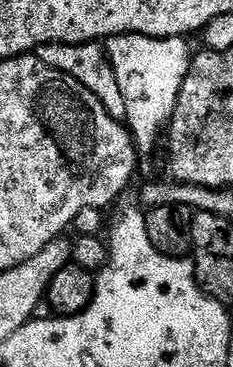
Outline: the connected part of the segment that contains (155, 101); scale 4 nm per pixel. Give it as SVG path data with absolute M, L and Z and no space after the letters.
M120 34L117 38L107 39L108 58L99 41L83 42L77 46L46 44L39 46L34 54L42 64L69 74L75 82L80 82L97 96L103 95L103 90L110 89L116 82L116 90L124 101L124 114L128 117L127 129L137 151L144 155L155 148L159 138L161 141L168 121L172 118L172 109L176 106L178 92L190 65L186 43L184 38L147 38L141 34Z

